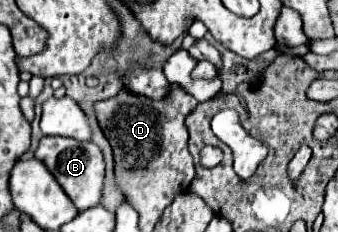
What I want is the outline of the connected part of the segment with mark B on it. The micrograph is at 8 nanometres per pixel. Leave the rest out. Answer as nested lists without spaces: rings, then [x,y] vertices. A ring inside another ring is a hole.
[[[43,137],[35,151],[35,159],[43,161],[45,167],[49,167],[49,171],[61,183],[67,197],[73,201],[75,209],[85,211],[99,203],[105,163],[103,163],[103,155],[95,143],[75,141],[69,137]]]

